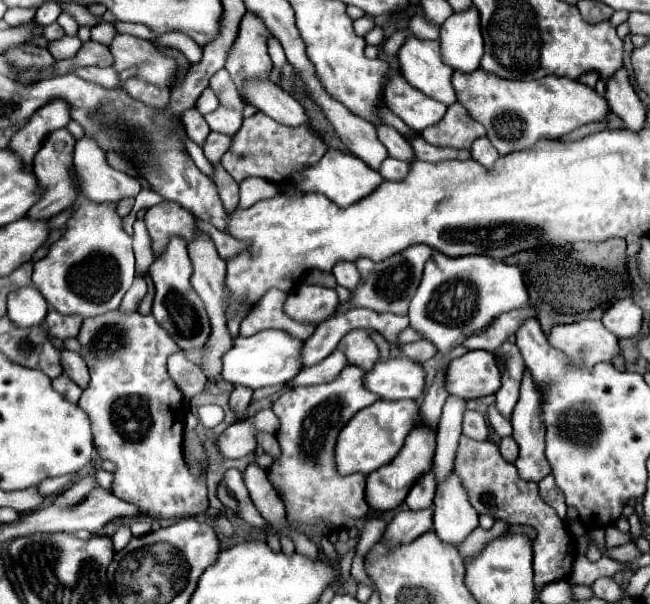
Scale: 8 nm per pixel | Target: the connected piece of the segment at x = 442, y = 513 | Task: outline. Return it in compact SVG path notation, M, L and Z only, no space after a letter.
M453 470L437 484L433 500L433 530L443 542L457 546L477 526L477 510L473 510L469 494Z

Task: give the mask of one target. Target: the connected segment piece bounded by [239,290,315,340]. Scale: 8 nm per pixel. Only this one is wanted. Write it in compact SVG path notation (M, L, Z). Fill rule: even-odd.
M269 290L261 302L245 316L245 320L241 322L241 332L243 336L253 336L261 330L283 330L287 332L291 338L297 338L297 340L305 340L309 334L313 334L315 326L309 326L309 324L301 324L301 322L293 322L289 320L281 306L285 302L287 294L281 294L281 290Z

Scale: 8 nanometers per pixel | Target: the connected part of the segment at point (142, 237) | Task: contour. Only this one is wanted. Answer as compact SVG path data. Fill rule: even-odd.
M139 220L133 224L133 250L135 250L135 258L137 258L137 274L147 274L155 256L153 256L151 238L147 234L147 228Z

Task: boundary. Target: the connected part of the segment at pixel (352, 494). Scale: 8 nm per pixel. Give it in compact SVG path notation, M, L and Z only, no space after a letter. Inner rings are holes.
M347 366L343 374L329 384L295 386L287 390L271 408L281 422L275 434L281 456L271 464L267 476L273 488L279 490L287 524L293 528L323 526L343 530L369 514L365 502L365 474L341 476L335 466L335 442L339 432L361 408L377 400L377 394L363 388L363 374L359 366Z

